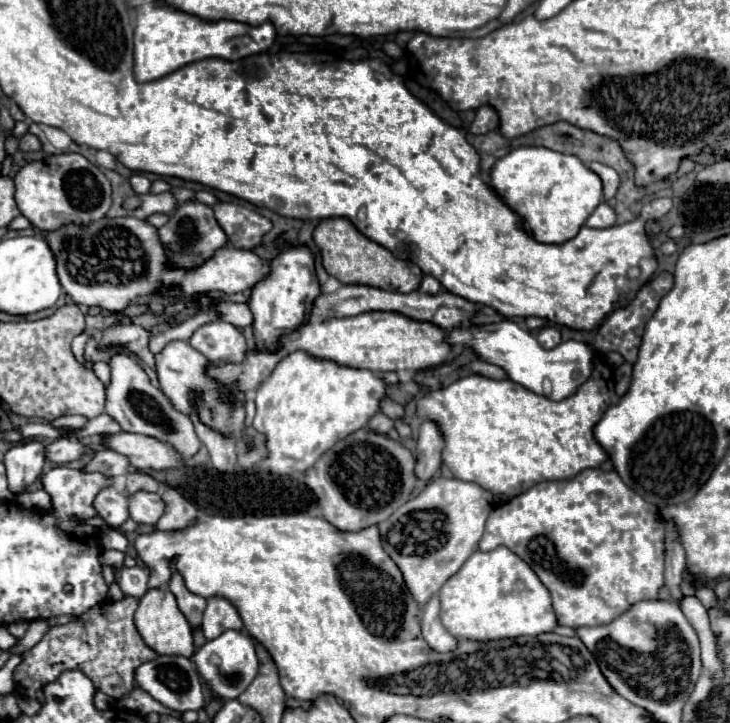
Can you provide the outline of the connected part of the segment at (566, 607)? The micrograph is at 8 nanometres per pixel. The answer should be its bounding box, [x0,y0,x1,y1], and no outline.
[479,469,665,629]

